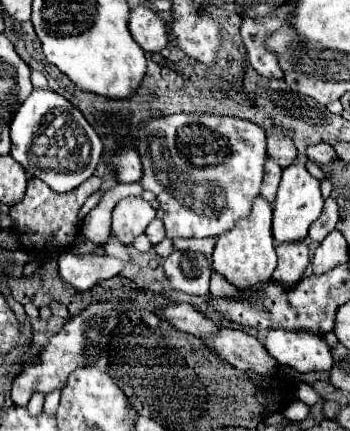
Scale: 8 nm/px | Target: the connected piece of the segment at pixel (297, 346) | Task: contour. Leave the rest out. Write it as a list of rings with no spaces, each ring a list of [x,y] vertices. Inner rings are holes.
[[[271,329],[263,347],[279,365],[287,365],[299,373],[329,371],[333,367],[331,347],[315,333]]]

